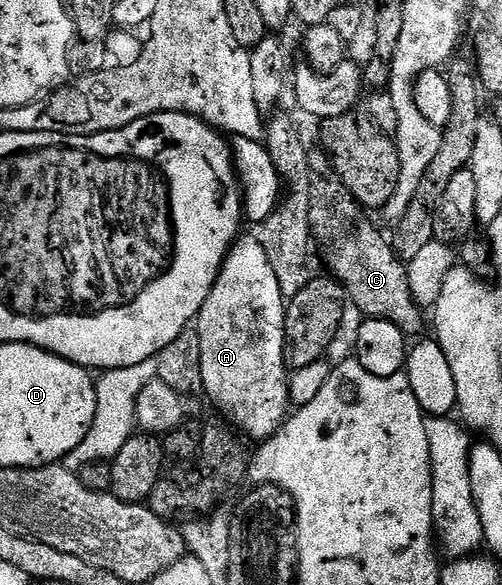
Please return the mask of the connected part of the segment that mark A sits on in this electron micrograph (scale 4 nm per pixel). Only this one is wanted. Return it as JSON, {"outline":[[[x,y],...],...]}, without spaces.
{"outline":[[[256,236],[244,238],[237,237],[232,243],[232,247],[228,250],[228,255],[224,257],[223,264],[220,265],[220,275],[216,277],[216,282],[212,285],[212,290],[206,296],[206,300],[202,304],[198,317],[194,322],[194,333],[200,337],[200,347],[202,348],[202,384],[204,385],[203,393],[208,394],[208,398],[214,405],[220,409],[219,417],[227,420],[241,435],[249,434],[256,440],[271,438],[277,430],[283,427],[286,421],[286,415],[290,410],[288,400],[288,380],[289,371],[285,369],[283,360],[283,344],[284,344],[284,316],[286,299],[282,292],[279,291],[278,279],[274,276],[274,270],[270,268],[269,257],[266,256],[265,249]]]}

